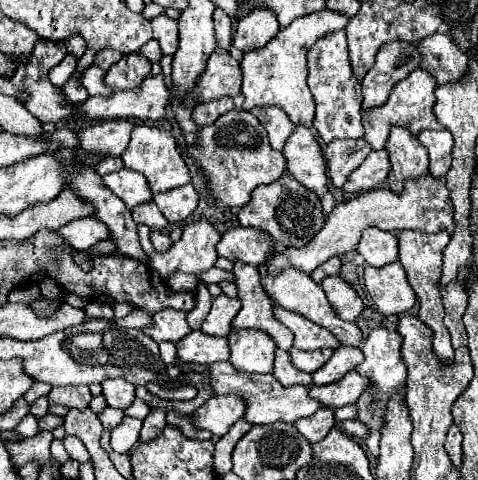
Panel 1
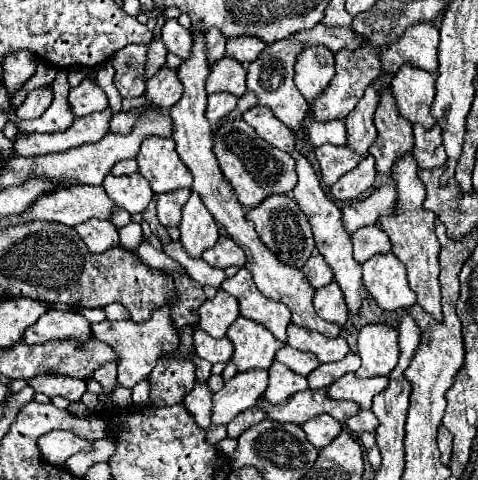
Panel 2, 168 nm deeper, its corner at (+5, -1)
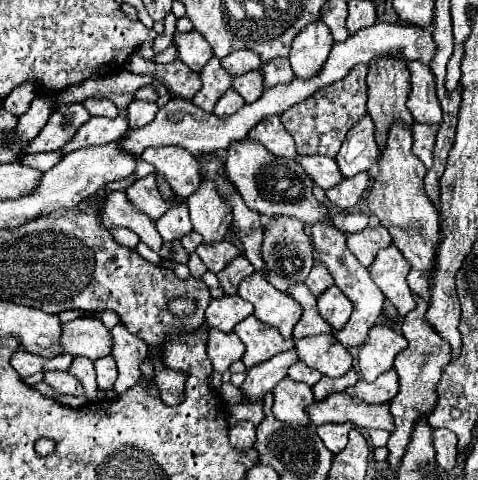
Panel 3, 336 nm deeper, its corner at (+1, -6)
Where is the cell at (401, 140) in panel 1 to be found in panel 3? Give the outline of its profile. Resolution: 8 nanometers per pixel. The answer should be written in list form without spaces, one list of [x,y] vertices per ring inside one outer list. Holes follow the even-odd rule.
[[[375,58],[375,62],[369,62],[369,74],[367,74],[367,88],[369,88],[369,102],[367,102],[367,114],[371,116],[375,124],[375,140],[383,148],[387,140],[387,130],[395,120],[403,120],[407,124],[413,124],[413,118],[405,106],[411,84],[409,84],[409,70],[407,62],[403,58]]]

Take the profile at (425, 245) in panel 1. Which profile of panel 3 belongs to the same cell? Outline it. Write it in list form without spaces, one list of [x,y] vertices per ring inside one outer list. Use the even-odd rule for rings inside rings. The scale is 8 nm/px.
[[[395,120],[395,124],[391,124],[387,132],[387,144],[379,158],[379,174],[373,178],[373,184],[369,188],[367,206],[381,220],[381,224],[389,230],[393,244],[409,260],[411,272],[407,276],[407,282],[413,294],[431,300],[429,274],[433,268],[435,242],[439,240],[439,212],[423,188],[423,178],[425,178],[427,168],[411,152],[411,146],[413,146],[411,126],[401,120]]]

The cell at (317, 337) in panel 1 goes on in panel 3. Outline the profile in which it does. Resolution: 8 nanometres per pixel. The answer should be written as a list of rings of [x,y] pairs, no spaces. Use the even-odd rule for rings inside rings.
[[[331,334],[295,340],[295,348],[299,352],[299,358],[309,368],[319,370],[325,376],[337,378],[337,376],[343,376],[347,370],[351,370],[353,358],[349,350],[339,346],[335,336]]]

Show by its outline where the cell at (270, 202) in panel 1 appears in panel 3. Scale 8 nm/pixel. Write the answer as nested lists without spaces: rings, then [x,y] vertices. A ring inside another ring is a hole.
[[[273,218],[263,230],[263,246],[261,256],[265,262],[265,280],[281,290],[287,292],[293,284],[303,284],[307,274],[311,272],[315,260],[313,260],[313,242],[303,230],[303,222],[295,218]]]

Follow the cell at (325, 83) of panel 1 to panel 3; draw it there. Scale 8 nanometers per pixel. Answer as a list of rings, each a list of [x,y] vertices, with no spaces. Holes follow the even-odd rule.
[[[321,20],[307,24],[299,32],[299,36],[295,36],[289,54],[289,62],[295,76],[297,78],[315,76],[323,68],[331,52],[331,46],[333,46],[333,38]]]

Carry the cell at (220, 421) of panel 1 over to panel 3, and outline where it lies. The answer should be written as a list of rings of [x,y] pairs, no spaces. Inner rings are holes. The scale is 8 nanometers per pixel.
[[[291,348],[283,354],[275,354],[275,358],[271,358],[269,362],[261,362],[259,366],[249,368],[247,378],[241,386],[241,390],[245,392],[245,400],[261,400],[265,392],[271,392],[277,382],[287,376],[287,370],[295,364],[295,360],[299,360],[297,350]]]

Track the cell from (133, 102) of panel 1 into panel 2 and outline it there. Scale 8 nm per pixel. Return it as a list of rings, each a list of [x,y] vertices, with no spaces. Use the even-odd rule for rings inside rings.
[[[161,67],[151,79],[147,79],[143,97],[147,99],[147,103],[151,107],[169,111],[171,105],[175,105],[175,101],[179,101],[181,93],[183,93],[183,87],[177,79],[177,71]]]

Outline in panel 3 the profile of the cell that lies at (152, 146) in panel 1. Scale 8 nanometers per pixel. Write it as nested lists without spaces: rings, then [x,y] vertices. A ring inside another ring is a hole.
[[[157,146],[147,148],[141,158],[153,164],[157,172],[165,174],[171,190],[181,198],[193,194],[201,184],[199,162],[189,150],[183,150],[179,146]]]

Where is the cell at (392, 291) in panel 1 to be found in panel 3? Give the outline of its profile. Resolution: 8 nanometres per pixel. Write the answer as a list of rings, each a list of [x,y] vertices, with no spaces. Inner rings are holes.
[[[395,244],[379,250],[369,272],[371,280],[381,288],[385,298],[391,300],[401,316],[407,316],[407,312],[415,308],[415,298],[405,280],[409,274],[409,262]]]

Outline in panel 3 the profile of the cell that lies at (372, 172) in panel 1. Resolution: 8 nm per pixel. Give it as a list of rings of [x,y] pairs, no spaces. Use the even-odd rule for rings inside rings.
[[[359,172],[353,178],[343,178],[337,186],[329,188],[325,192],[325,196],[333,206],[337,206],[341,210],[347,210],[347,208],[353,208],[357,204],[357,200],[361,198],[361,194],[367,190],[369,184],[371,184],[369,174]]]

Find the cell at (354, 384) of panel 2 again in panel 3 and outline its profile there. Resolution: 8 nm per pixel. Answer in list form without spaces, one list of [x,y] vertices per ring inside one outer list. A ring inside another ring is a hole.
[[[391,368],[387,370],[385,374],[381,374],[375,382],[365,382],[363,378],[345,390],[347,394],[355,394],[357,398],[361,398],[363,402],[367,404],[383,404],[383,402],[389,402],[395,398],[395,394],[399,392],[399,376],[397,372]]]

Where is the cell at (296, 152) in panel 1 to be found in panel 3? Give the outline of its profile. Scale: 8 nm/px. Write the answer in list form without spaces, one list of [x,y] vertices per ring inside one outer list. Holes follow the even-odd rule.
[[[323,222],[323,224],[315,224],[313,226],[313,244],[315,244],[315,252],[319,254],[319,260],[329,268],[335,284],[343,290],[343,294],[347,294],[347,298],[353,302],[353,314],[349,318],[349,322],[345,324],[343,330],[335,332],[335,338],[345,346],[345,348],[357,348],[361,344],[365,344],[367,336],[369,336],[369,328],[377,322],[381,308],[383,308],[383,292],[375,286],[375,282],[369,276],[369,270],[365,266],[361,266],[361,262],[349,252],[347,244],[345,244],[345,234],[337,228],[333,228],[331,224]]]

